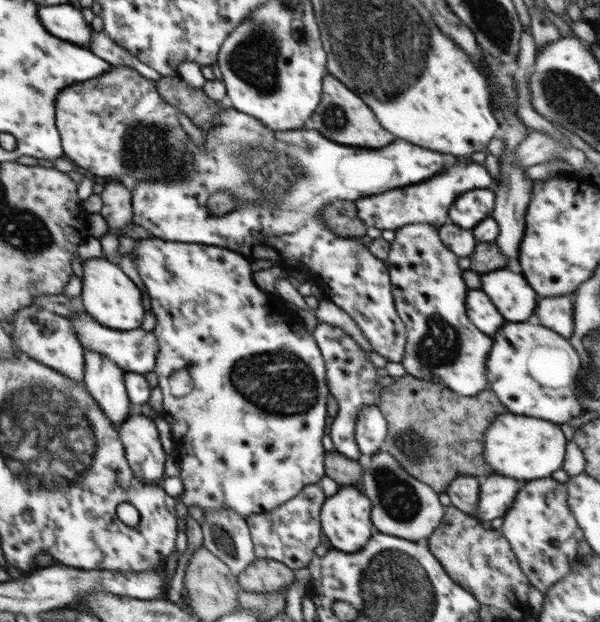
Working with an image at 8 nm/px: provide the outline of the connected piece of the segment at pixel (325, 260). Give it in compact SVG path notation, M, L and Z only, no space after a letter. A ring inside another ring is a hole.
M228 107L228 110L224 110L222 114L218 114L216 118L216 128L210 128L210 130L203 131L204 140L203 147L198 147L192 139L188 139L186 146L189 150L189 156L191 156L191 171L188 171L180 180L172 180L172 182L154 182L154 180L148 180L148 182L136 182L136 188L131 192L131 205L132 205L132 218L133 224L137 226L142 226L146 228L148 232L151 232L154 237L161 238L162 240L174 241L179 243L194 243L199 245L206 246L218 246L220 248L226 248L234 252L242 254L246 260L250 263L254 260L270 260L273 266L279 266L285 270L291 270L295 268L305 273L305 280L308 280L308 277L311 278L312 283L315 284L315 290L322 299L331 300L347 312L353 319L354 322L358 325L360 332L366 337L366 340L370 342L372 350L378 352L390 362L400 362L402 360L403 354L405 353L405 344L407 341L407 331L404 322L398 316L397 310L395 309L394 297L392 294L392 288L390 275L387 269L385 261L380 258L376 258L368 248L367 245L364 245L356 241L355 237L339 237L336 233L333 233L323 221L322 211L325 209L325 206L328 206L332 201L342 199L356 201L360 198L364 198L370 195L382 194L382 192L390 191L392 188L396 189L398 186L408 186L408 184L414 184L414 182L422 182L422 180L428 180L432 174L440 174L446 166L444 166L444 156L438 154L438 152L432 152L432 150L424 150L420 146L414 146L410 142L404 142L404 140L394 140L392 144L380 148L380 150L366 150L366 148L348 148L348 146L342 146L322 136L320 132L313 129L311 125L304 127L300 130L288 130L288 131L274 131L264 127L258 120L234 110L234 108ZM224 190L230 190L230 193L236 197L240 204L230 214L214 215L210 214L207 209L207 202L210 199L210 196L216 192L224 192ZM265 194L265 198L274 199L274 200L283 200L284 209L274 212L270 208L270 204L257 205L255 200L259 195Z

